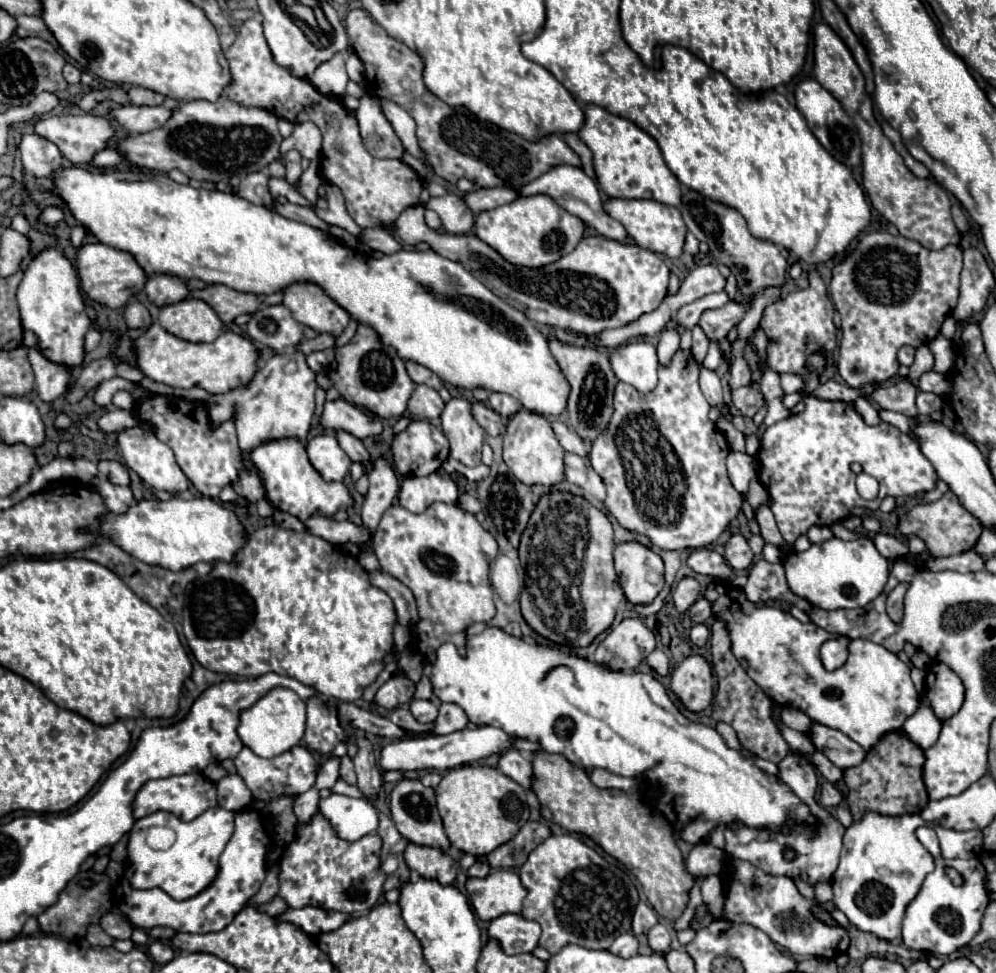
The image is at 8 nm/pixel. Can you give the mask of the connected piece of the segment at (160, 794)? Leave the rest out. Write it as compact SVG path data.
M189 773L189 775L179 775L179 777L147 781L139 789L139 793L133 801L133 817L141 819L143 815L151 815L155 811L167 811L167 813L173 813L175 817L179 817L183 821L191 821L215 805L217 805L215 783L209 781L207 777L203 777L201 773Z

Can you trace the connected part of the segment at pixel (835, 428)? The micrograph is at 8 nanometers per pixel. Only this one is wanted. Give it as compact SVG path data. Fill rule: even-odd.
M805 395L803 403L805 409L801 413L767 427L757 453L757 477L769 493L769 507L787 543L805 535L813 525L831 527L851 517L855 507L877 511L887 495L911 497L935 487L937 473L933 465L919 451L919 443L897 427L889 423L879 423L875 427L865 425L855 405L847 401L827 401ZM855 463L879 481L879 495L875 501L865 501L857 493Z

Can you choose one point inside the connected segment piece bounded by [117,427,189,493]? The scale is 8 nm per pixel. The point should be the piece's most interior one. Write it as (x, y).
(151, 459)

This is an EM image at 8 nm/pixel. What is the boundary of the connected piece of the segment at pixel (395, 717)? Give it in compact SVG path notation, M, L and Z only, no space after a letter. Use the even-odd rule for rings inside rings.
M397 707L391 711L389 719L399 725L399 727L405 727L405 729L415 729L417 733L419 732L429 732L433 728L433 723L421 724L409 711L409 707Z

